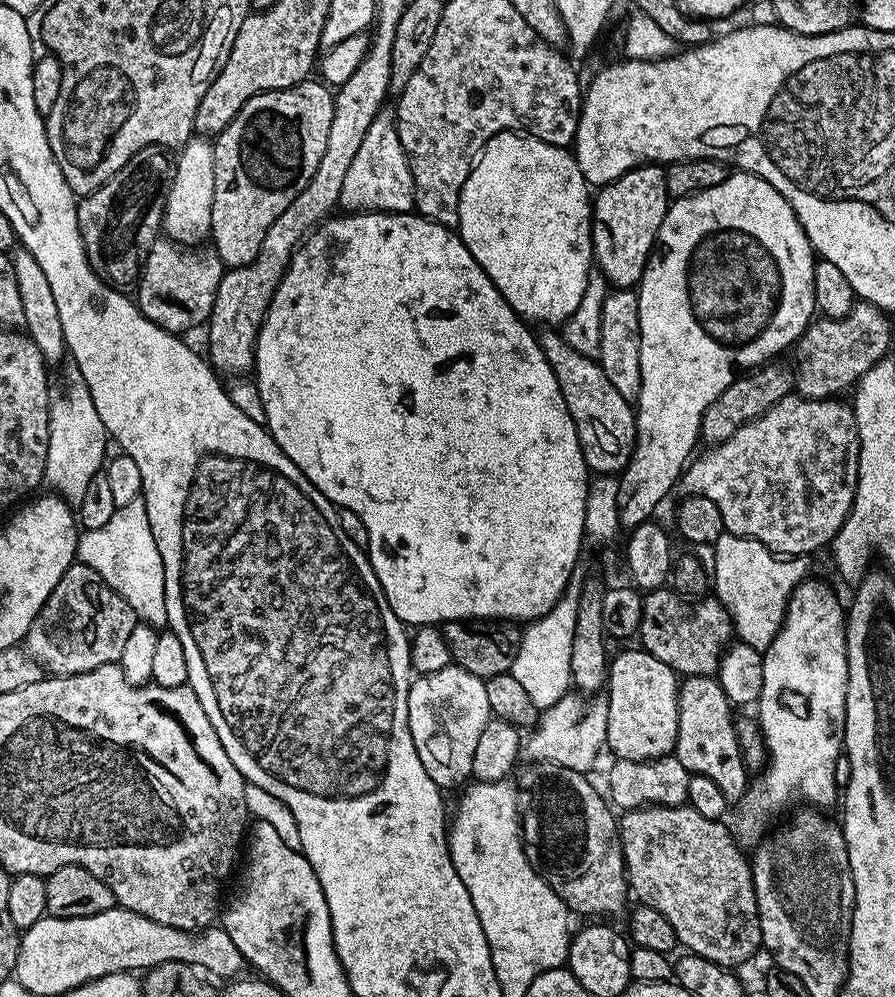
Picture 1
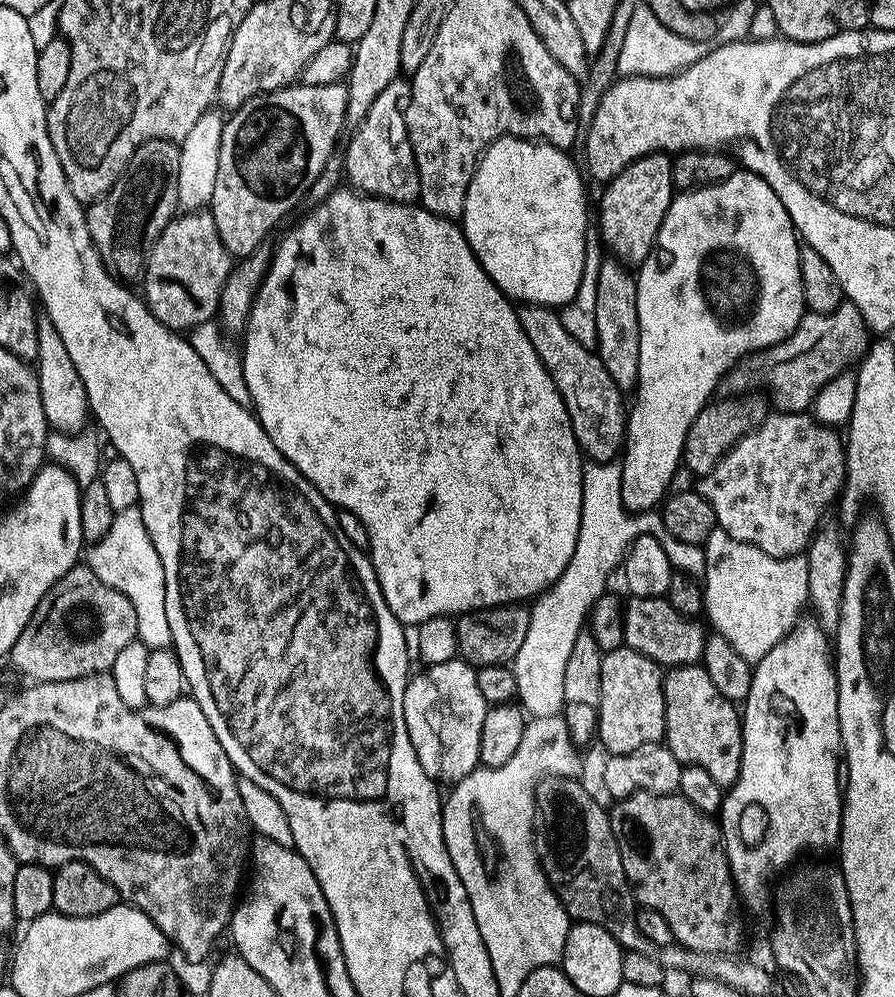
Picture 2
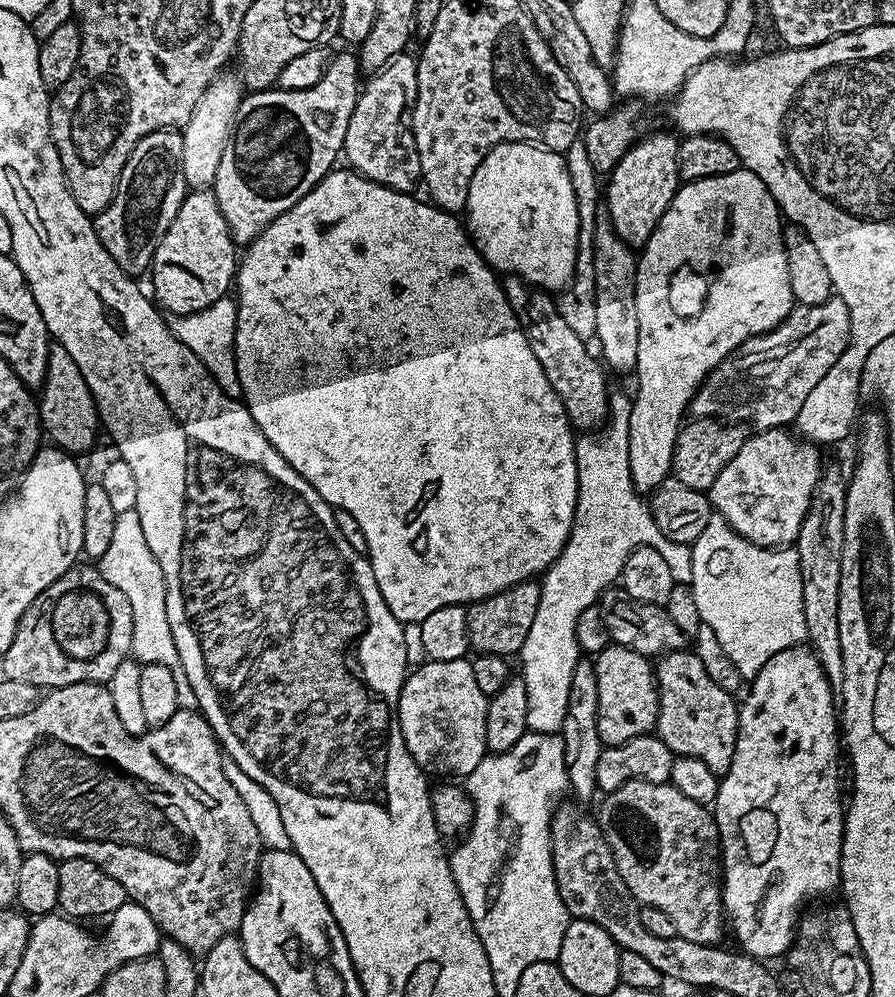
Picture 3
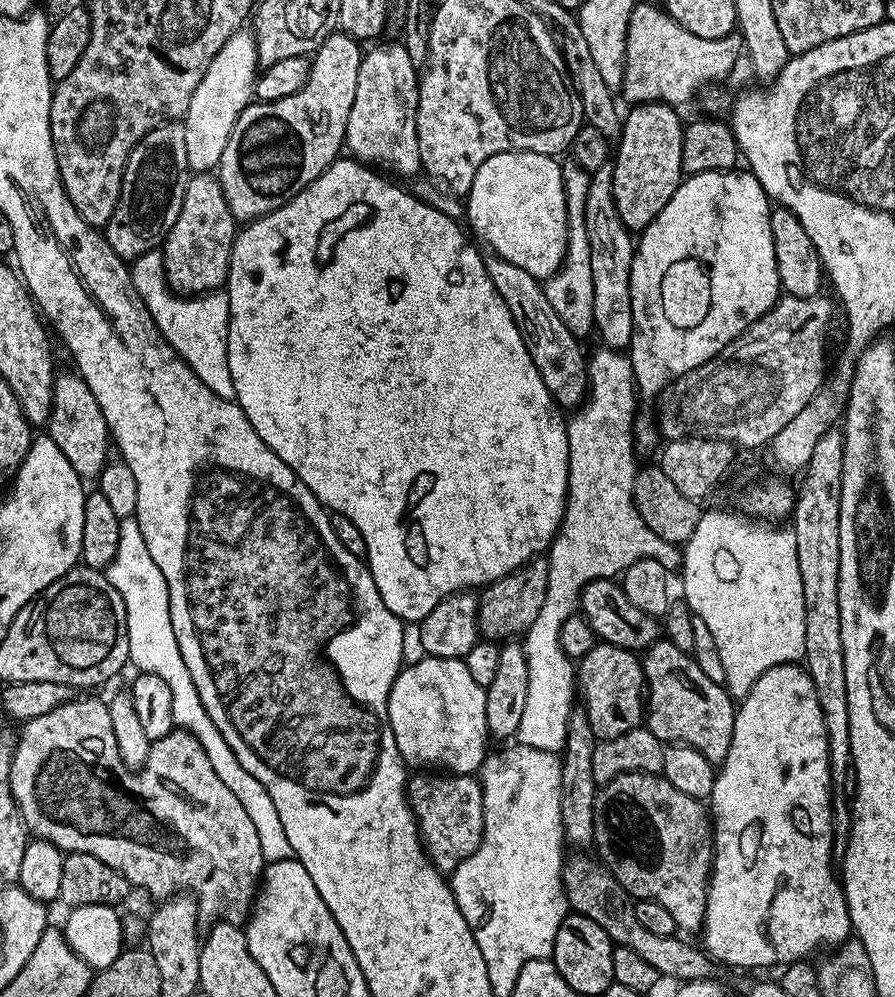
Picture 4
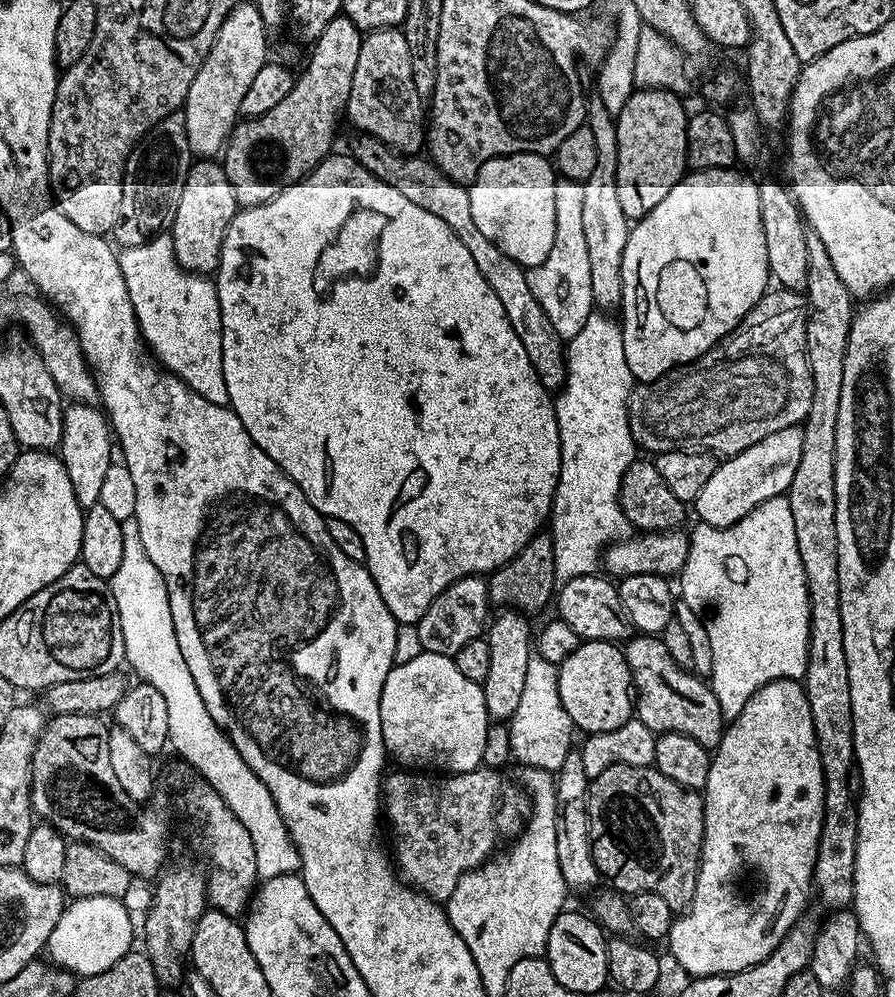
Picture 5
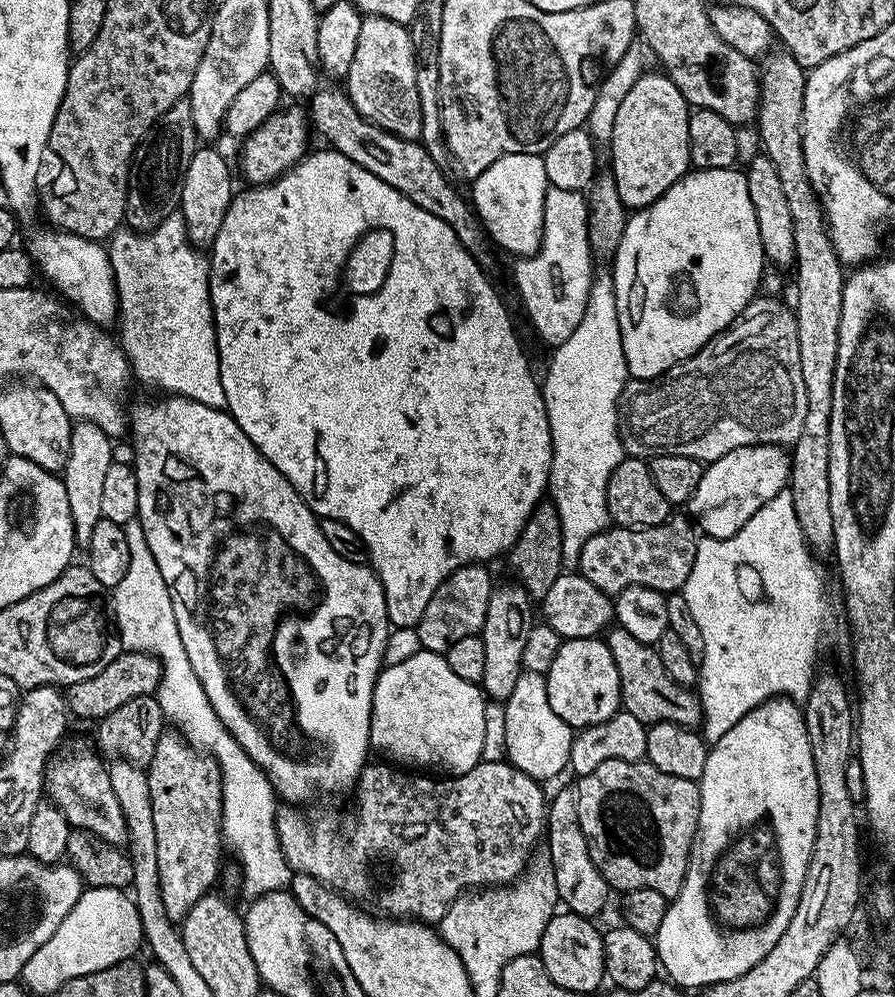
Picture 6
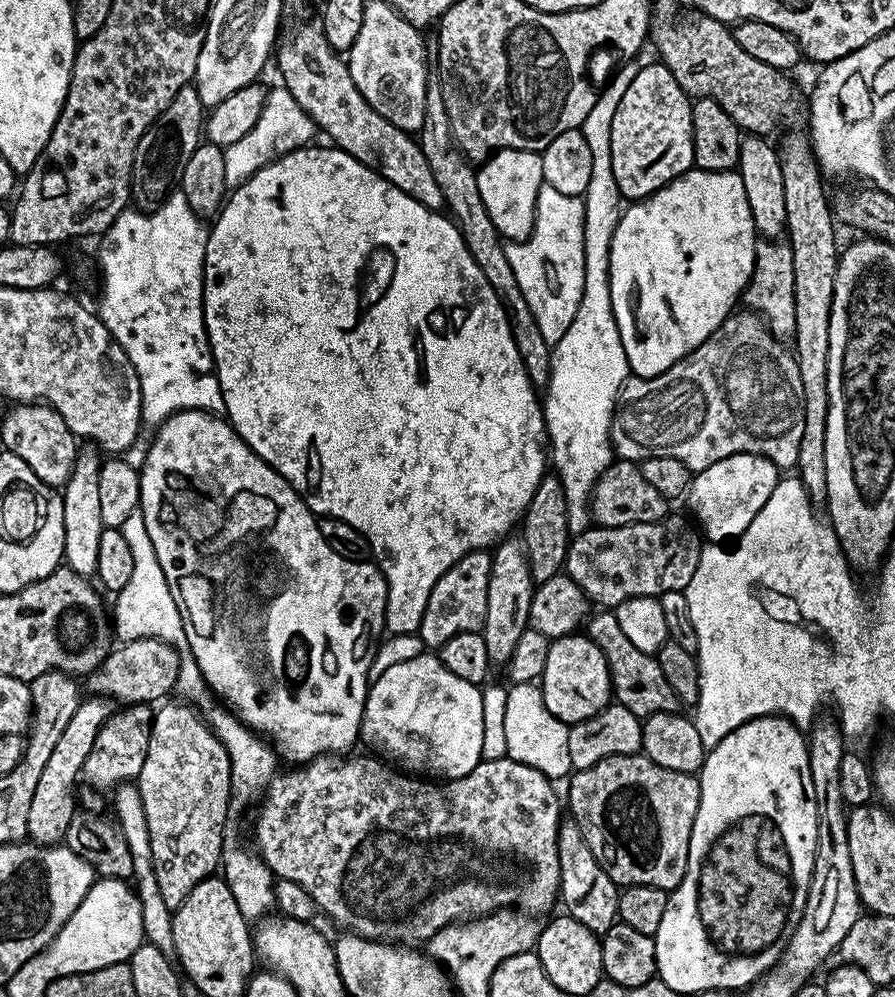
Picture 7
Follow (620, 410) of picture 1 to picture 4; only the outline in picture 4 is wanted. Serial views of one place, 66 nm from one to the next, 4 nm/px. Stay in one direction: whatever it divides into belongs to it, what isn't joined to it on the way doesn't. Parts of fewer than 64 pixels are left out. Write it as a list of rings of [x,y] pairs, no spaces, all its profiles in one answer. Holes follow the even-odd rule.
[[[495,254],[485,255],[484,265],[490,282],[494,282],[494,290],[498,290],[506,306],[510,306],[510,318],[514,318],[514,326],[518,326],[522,342],[550,394],[561,409],[575,409],[590,388],[590,376],[584,373],[584,364],[580,361],[581,341],[561,322],[554,306],[550,306],[550,298],[546,298],[541,281],[514,266],[514,262],[506,262],[506,258]]]

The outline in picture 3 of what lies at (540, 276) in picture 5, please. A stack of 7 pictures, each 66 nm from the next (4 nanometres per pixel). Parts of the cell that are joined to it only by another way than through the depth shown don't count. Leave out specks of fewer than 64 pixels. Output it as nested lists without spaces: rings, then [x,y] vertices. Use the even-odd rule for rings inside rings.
[[[577,138],[574,142],[570,142],[563,157],[564,165],[570,174],[570,182],[574,182],[574,194],[580,215],[580,233],[578,234],[576,273],[572,275],[572,281],[559,293],[556,305],[564,321],[570,325],[570,330],[574,330],[574,334],[578,334],[578,338],[592,342],[595,341],[598,330],[594,307],[594,230],[596,229],[596,213],[600,208],[598,200],[600,198],[601,201],[602,198],[602,180],[594,170],[594,166],[590,166],[584,139]]]

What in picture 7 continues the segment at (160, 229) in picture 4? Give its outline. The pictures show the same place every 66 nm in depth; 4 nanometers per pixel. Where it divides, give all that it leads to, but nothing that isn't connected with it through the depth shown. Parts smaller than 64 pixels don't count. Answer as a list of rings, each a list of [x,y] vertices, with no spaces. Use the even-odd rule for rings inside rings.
[[[195,83],[182,86],[170,106],[158,114],[158,118],[142,134],[138,146],[134,150],[132,163],[132,195],[131,203],[141,212],[152,212],[167,196],[171,196],[174,186],[179,185],[182,170],[186,170],[186,162],[190,162],[190,154],[202,142],[202,125],[206,119],[204,103],[198,98]]]

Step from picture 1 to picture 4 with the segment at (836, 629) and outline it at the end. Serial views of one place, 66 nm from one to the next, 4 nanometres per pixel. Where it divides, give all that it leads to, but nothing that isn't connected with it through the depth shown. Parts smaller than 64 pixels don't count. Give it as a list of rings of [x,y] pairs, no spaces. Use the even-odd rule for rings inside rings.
[[[793,662],[790,664],[779,664],[770,670],[759,673],[755,677],[756,680],[752,684],[752,689],[748,692],[748,697],[744,701],[739,701],[736,708],[736,721],[732,730],[732,737],[728,743],[728,753],[726,758],[718,765],[716,781],[714,782],[714,790],[710,797],[710,823],[714,829],[714,851],[712,854],[712,875],[708,878],[708,896],[704,900],[704,923],[702,925],[702,937],[704,936],[704,944],[702,943],[703,951],[707,952],[712,957],[713,961],[719,962],[721,965],[729,964],[732,968],[768,968],[771,964],[780,964],[779,966],[787,966],[795,960],[803,960],[811,957],[811,952],[815,948],[820,948],[823,944],[832,944],[831,946],[839,946],[853,935],[852,923],[850,922],[850,914],[848,913],[848,903],[844,897],[844,889],[841,881],[832,877],[832,848],[834,849],[834,813],[832,811],[832,801],[834,793],[832,793],[832,779],[834,773],[830,762],[828,761],[828,739],[826,738],[826,726],[824,725],[824,715],[820,709],[820,703],[816,697],[816,688],[812,685],[812,679],[808,677],[807,671],[799,663]]]

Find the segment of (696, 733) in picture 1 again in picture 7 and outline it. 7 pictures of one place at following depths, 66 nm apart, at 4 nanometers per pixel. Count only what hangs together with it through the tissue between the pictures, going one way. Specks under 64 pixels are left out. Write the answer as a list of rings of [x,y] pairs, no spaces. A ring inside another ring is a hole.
[[[600,610],[589,615],[586,621],[586,634],[606,654],[608,669],[612,679],[612,695],[615,703],[626,706],[630,714],[641,718],[653,716],[659,712],[680,712],[682,705],[680,700],[670,690],[670,682],[666,682],[666,674],[662,674],[662,666],[658,666],[655,656],[642,654],[642,650],[636,649],[622,634],[622,626],[618,626],[618,618],[615,611]]]

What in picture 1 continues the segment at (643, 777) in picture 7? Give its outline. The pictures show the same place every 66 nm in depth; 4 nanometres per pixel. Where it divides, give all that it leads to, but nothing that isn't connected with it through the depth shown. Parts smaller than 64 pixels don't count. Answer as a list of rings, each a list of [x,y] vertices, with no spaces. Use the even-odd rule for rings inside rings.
[[[690,806],[630,808],[618,820],[631,895],[670,918],[677,941],[691,955],[735,969],[761,951],[762,930],[752,865],[746,856],[744,860],[733,829],[726,825],[702,818]]]

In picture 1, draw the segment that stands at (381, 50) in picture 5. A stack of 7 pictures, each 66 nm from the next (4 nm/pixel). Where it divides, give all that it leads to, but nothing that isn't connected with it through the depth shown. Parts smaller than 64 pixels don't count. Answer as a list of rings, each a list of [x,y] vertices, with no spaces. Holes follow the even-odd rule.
[[[382,110],[370,122],[362,147],[354,158],[342,185],[339,207],[345,213],[353,212],[410,212],[416,207],[414,178],[408,156],[398,138],[396,117],[391,111]]]

